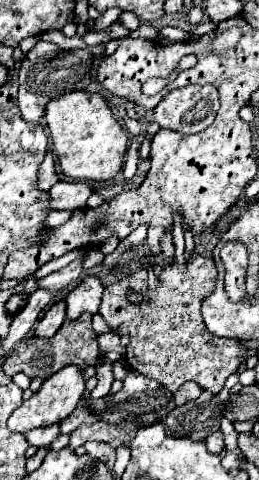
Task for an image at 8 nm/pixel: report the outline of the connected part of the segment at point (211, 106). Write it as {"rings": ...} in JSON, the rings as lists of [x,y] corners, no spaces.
{"rings":[[[193,84],[169,92],[153,110],[153,120],[161,128],[195,134],[213,124],[219,110],[219,94],[213,84]]]}

